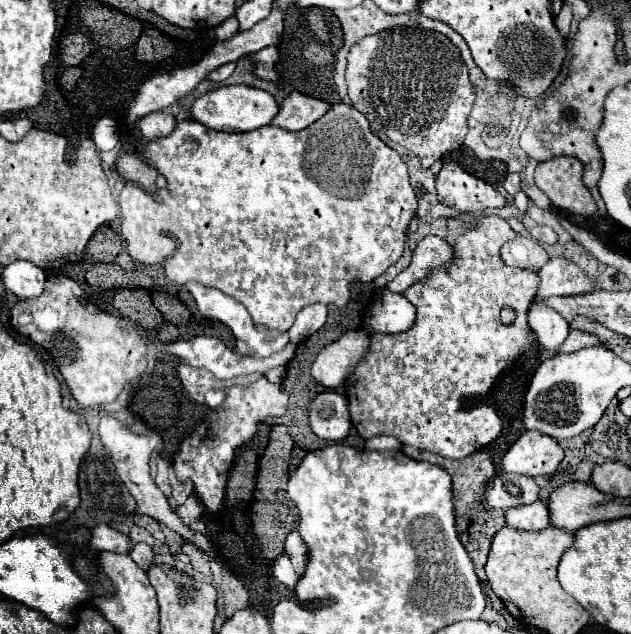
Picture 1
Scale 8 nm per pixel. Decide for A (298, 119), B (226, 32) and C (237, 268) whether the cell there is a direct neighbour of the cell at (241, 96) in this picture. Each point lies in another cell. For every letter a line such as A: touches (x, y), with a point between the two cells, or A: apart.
A: touches (276, 114)
B: apart
C: touches (227, 131)

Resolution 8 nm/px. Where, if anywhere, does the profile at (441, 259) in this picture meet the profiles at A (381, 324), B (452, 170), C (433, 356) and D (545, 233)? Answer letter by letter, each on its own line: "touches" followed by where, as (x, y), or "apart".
A: touches (393, 291)
B: apart
C: touches (435, 271)
D: apart

